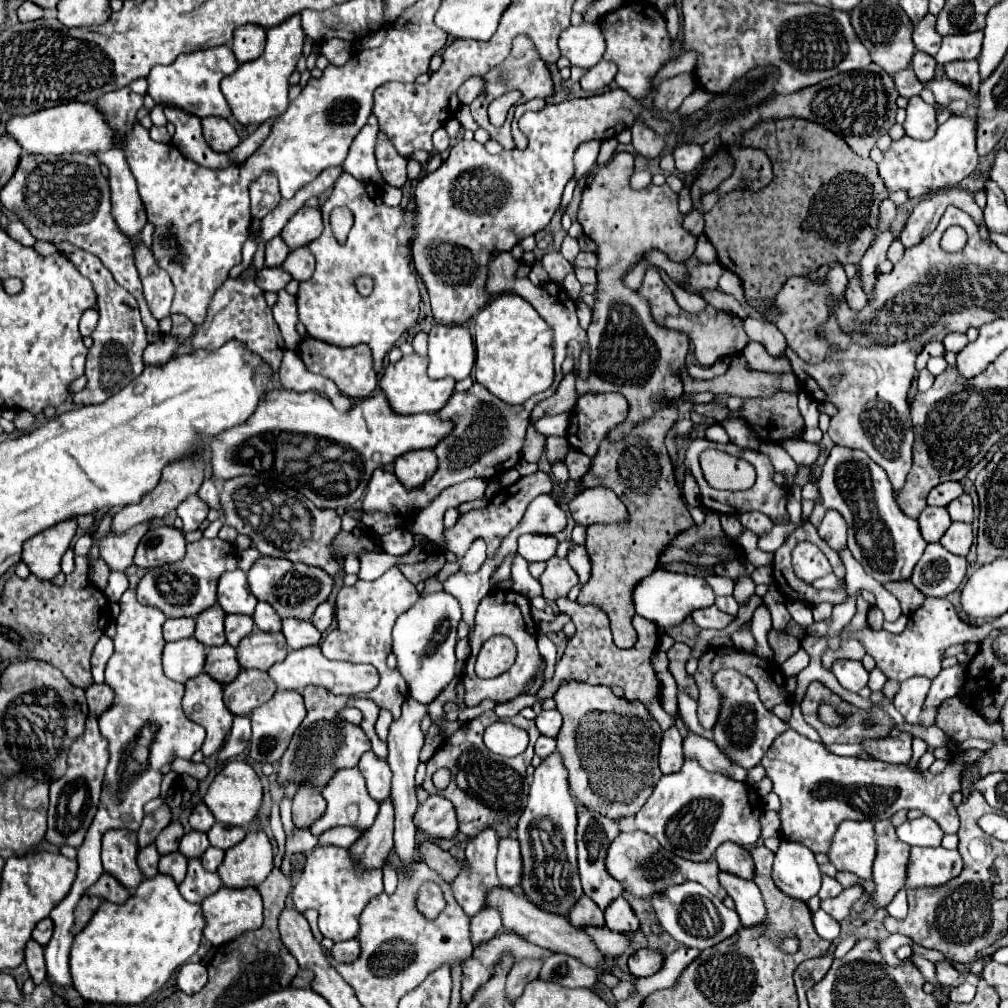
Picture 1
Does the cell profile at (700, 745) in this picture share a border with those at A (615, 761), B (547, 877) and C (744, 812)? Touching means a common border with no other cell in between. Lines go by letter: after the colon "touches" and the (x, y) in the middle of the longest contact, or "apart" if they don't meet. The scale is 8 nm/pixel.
A: apart
B: apart
C: touches (714, 772)

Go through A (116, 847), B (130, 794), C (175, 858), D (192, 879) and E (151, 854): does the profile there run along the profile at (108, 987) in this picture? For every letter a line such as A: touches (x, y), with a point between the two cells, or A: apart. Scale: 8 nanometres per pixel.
A: touches (138, 885)
B: touches (68, 962)
C: touches (170, 877)
D: touches (185, 898)
E: touches (153, 877)

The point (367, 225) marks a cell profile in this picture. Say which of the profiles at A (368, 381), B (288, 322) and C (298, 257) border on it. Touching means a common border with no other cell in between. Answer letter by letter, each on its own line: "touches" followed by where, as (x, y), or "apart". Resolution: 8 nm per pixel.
A: touches (350, 346)
B: touches (296, 307)
C: touches (314, 262)

